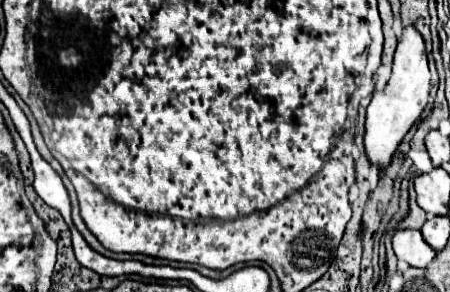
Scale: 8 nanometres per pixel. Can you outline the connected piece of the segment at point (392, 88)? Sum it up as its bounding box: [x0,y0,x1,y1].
[364,27,430,173]

